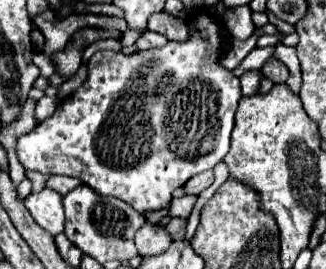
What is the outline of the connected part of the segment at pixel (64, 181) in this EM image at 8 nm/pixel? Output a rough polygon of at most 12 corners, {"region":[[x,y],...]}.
{"region":[[49,176],[45,188],[67,194],[81,180],[69,176]]}

